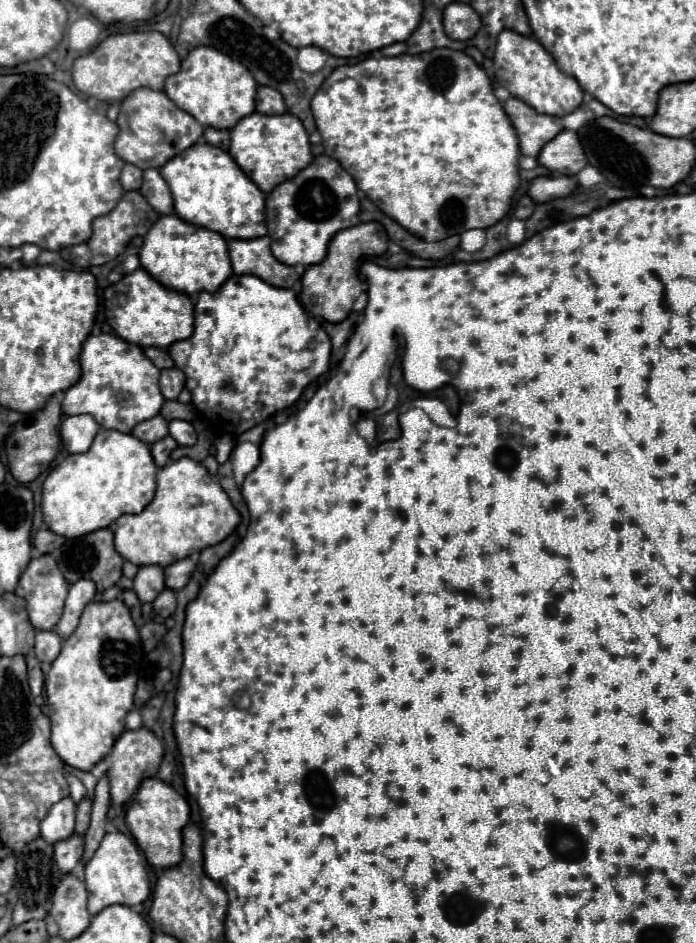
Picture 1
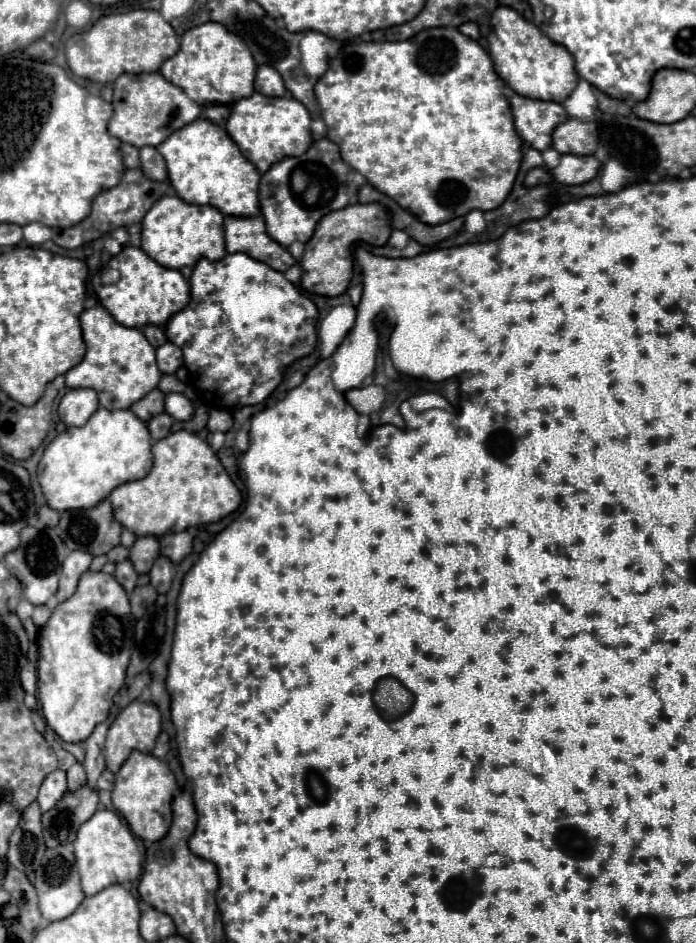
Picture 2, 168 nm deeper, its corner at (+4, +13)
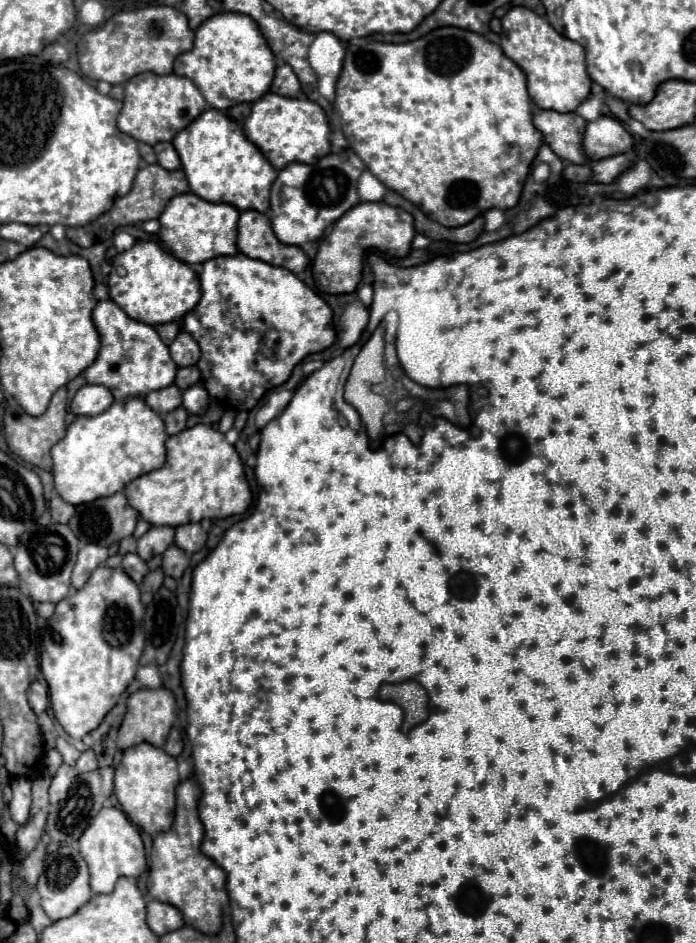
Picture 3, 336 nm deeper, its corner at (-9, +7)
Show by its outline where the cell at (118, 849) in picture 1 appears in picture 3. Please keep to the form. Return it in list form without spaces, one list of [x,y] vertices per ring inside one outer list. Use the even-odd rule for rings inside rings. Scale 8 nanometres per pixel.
[[[104,807],[94,817],[90,827],[82,833],[78,843],[80,843],[80,853],[84,855],[84,861],[88,863],[90,869],[90,889],[94,895],[112,891],[116,879],[120,877],[138,879],[146,871],[146,851],[144,851],[142,837],[136,825],[132,825],[120,809]]]

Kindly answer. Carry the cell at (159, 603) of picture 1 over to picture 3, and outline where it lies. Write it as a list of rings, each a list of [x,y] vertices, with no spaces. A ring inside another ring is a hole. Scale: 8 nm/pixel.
[[[170,545],[166,549],[166,553],[162,555],[162,571],[164,571],[164,575],[172,577],[176,581],[184,575],[188,565],[190,565],[190,557],[182,549],[178,549],[176,545]]]

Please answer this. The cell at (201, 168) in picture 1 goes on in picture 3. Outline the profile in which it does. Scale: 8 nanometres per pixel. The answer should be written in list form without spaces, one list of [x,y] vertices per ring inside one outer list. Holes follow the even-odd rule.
[[[206,109],[196,121],[174,137],[182,169],[190,183],[190,191],[210,203],[228,203],[238,211],[266,213],[270,207],[270,187],[278,171],[268,163],[260,149],[250,143],[242,127],[224,111]]]

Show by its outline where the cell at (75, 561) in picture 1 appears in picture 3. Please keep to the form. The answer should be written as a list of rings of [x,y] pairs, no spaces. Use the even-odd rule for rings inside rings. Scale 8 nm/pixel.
[[[124,493],[96,499],[76,507],[76,515],[68,527],[80,539],[80,543],[100,543],[110,547],[112,543],[130,537],[134,533],[138,513],[128,505]]]

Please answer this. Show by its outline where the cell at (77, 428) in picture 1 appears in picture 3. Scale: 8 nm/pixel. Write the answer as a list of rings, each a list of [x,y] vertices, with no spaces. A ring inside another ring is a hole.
[[[84,385],[74,395],[70,409],[74,415],[100,415],[114,403],[112,393],[104,385]]]

